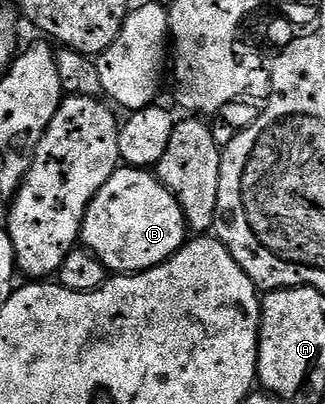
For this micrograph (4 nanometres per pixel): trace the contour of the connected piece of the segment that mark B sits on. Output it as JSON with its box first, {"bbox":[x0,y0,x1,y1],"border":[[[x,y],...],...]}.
{"bbox":[80,166,187,273],"border":[[[118,166],[116,173],[89,203],[81,226],[80,242],[94,251],[109,273],[136,273],[166,263],[187,242],[187,228],[179,201],[161,184],[156,174],[140,167]]]}

